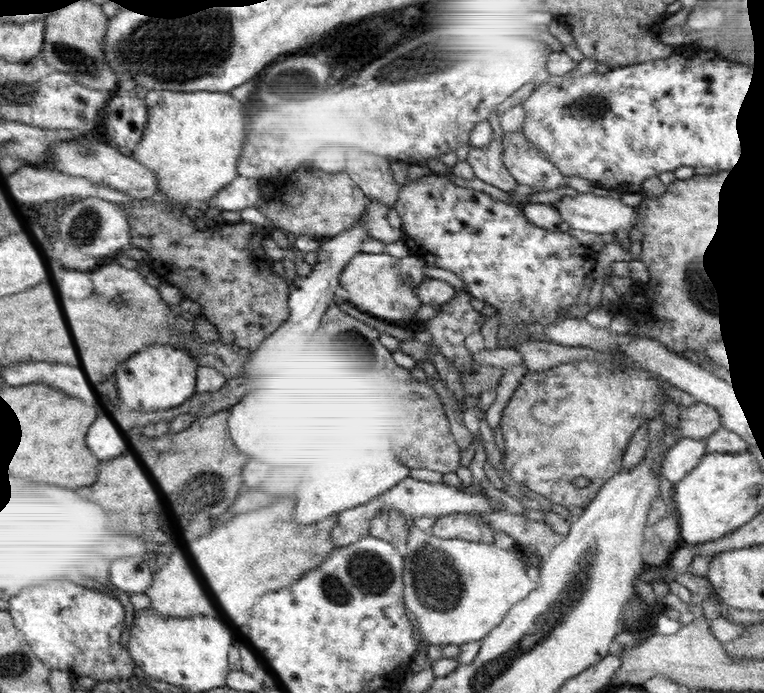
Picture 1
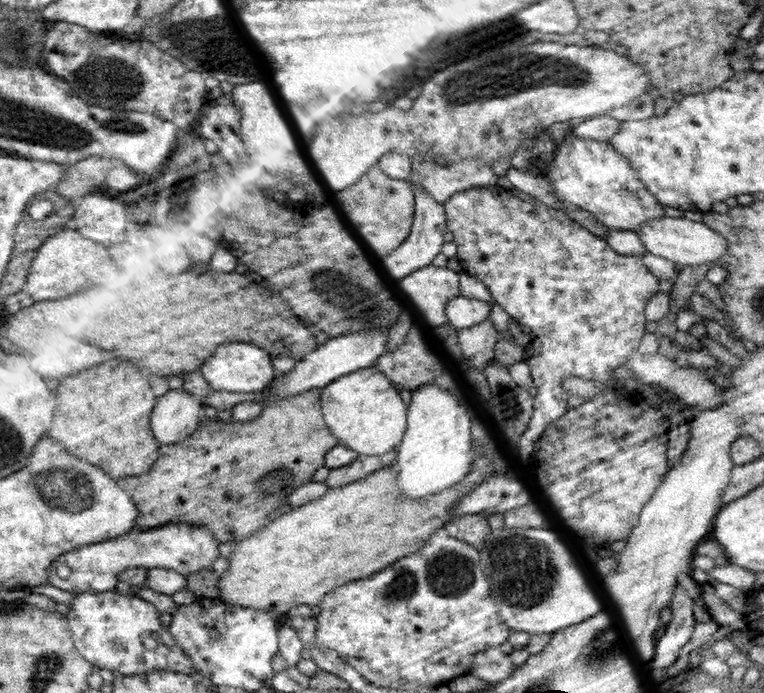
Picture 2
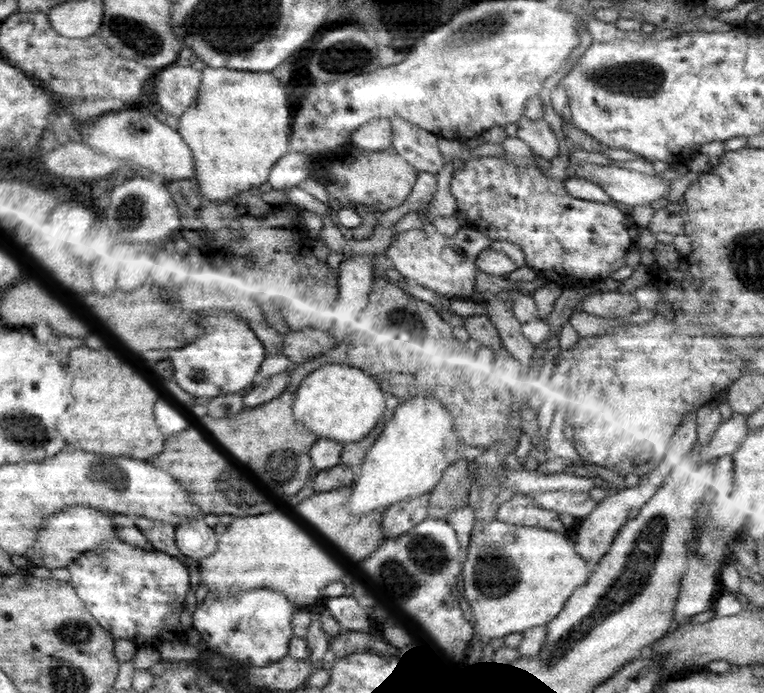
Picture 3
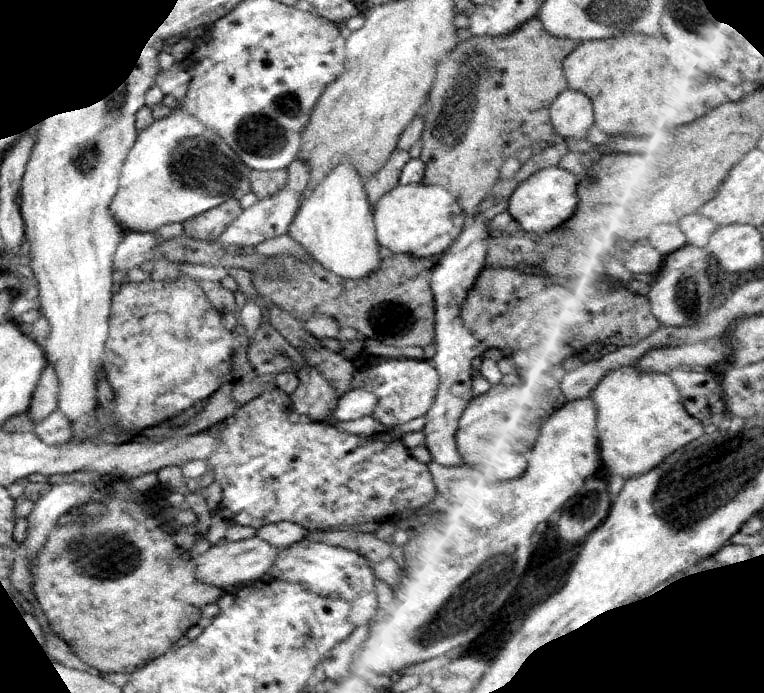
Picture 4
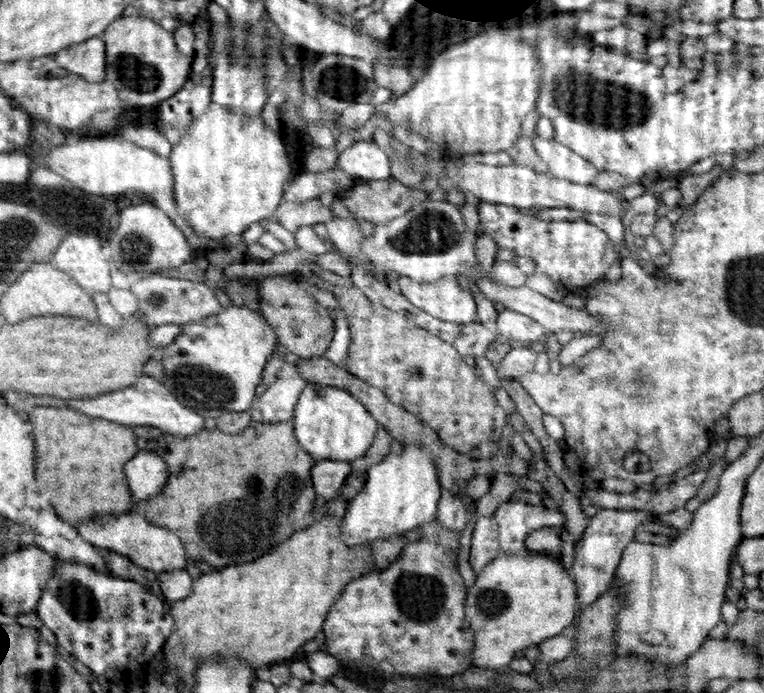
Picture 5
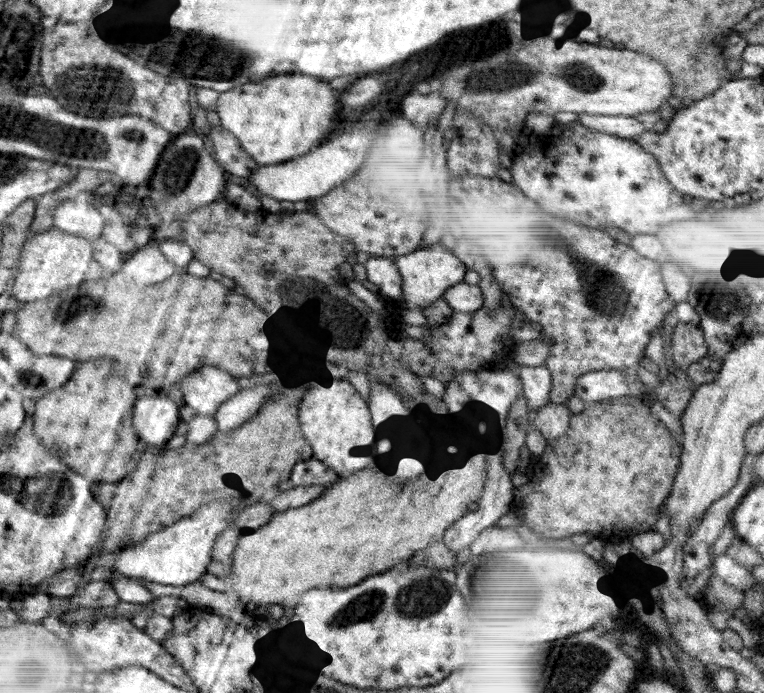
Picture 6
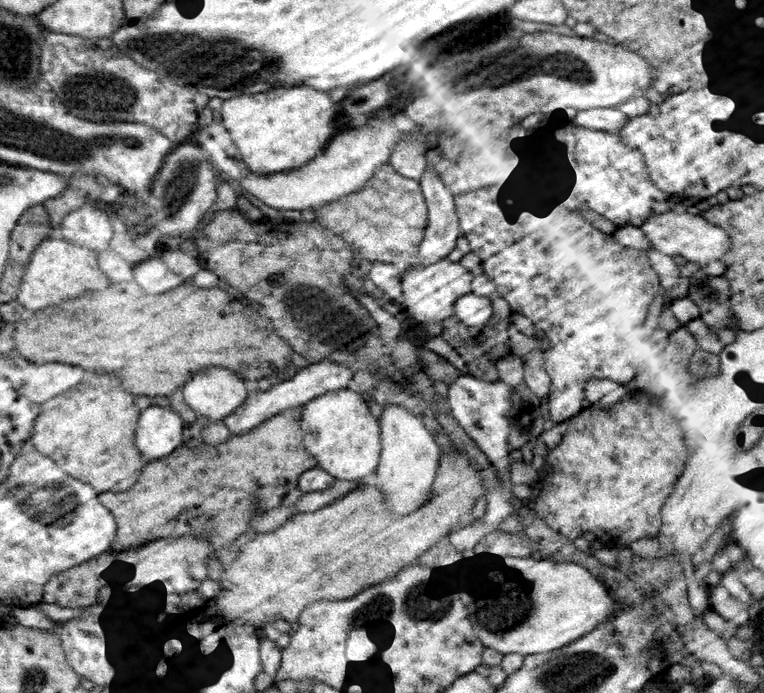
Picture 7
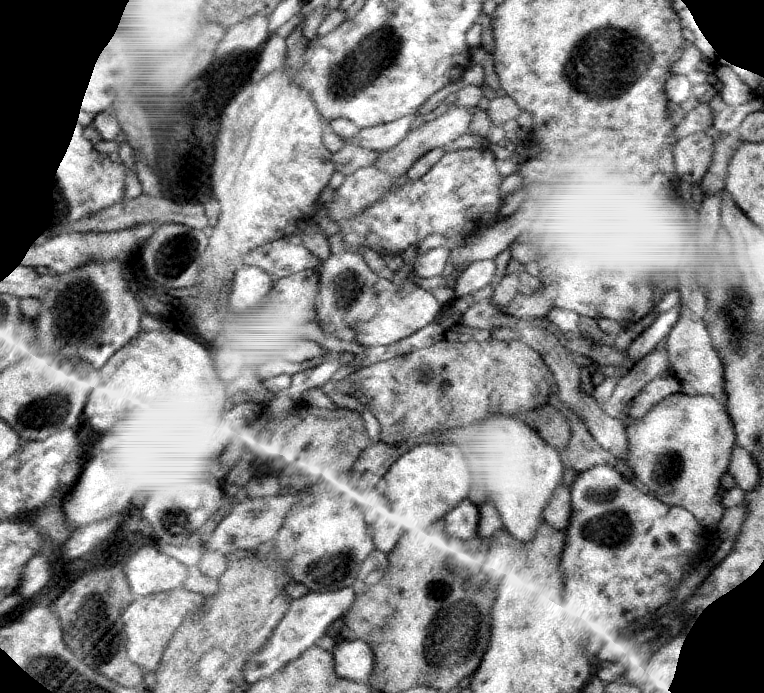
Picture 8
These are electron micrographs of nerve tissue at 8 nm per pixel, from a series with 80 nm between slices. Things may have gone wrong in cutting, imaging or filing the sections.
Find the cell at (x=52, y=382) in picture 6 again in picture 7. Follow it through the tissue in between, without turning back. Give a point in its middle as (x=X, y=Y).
(x=41, y=382)

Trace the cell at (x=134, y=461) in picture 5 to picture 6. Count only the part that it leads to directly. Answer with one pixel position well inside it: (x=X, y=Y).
(x=158, y=416)

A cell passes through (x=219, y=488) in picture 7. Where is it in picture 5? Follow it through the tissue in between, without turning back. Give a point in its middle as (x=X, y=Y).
(x=230, y=497)

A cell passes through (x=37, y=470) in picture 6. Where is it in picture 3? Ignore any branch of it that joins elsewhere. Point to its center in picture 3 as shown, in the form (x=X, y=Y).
(x=14, y=499)

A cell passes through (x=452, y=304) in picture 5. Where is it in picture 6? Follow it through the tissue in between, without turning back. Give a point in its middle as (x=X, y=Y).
(x=426, y=274)

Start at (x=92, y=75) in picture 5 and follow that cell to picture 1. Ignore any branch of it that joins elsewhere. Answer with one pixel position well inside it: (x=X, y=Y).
(x=19, y=43)

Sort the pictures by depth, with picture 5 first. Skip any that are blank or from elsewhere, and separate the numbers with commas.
5, 8, 3, 1, 4, 2, 7, 6

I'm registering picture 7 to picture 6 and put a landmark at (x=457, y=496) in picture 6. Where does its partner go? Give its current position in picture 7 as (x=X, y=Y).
(x=463, y=503)

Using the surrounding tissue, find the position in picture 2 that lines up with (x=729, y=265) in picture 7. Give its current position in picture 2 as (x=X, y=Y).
(x=738, y=271)

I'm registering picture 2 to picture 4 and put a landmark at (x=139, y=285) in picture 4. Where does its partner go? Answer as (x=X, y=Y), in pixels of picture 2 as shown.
(x=589, y=533)

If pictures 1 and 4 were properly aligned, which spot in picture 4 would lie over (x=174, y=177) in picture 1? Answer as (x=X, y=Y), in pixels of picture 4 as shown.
(x=638, y=370)

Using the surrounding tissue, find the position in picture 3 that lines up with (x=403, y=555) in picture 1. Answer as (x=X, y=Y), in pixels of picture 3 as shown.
(x=463, y=538)

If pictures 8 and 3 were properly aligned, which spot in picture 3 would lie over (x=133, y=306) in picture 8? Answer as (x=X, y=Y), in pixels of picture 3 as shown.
(x=278, y=58)

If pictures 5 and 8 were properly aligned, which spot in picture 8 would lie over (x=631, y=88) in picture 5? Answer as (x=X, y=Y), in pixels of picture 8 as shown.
(x=367, y=38)

